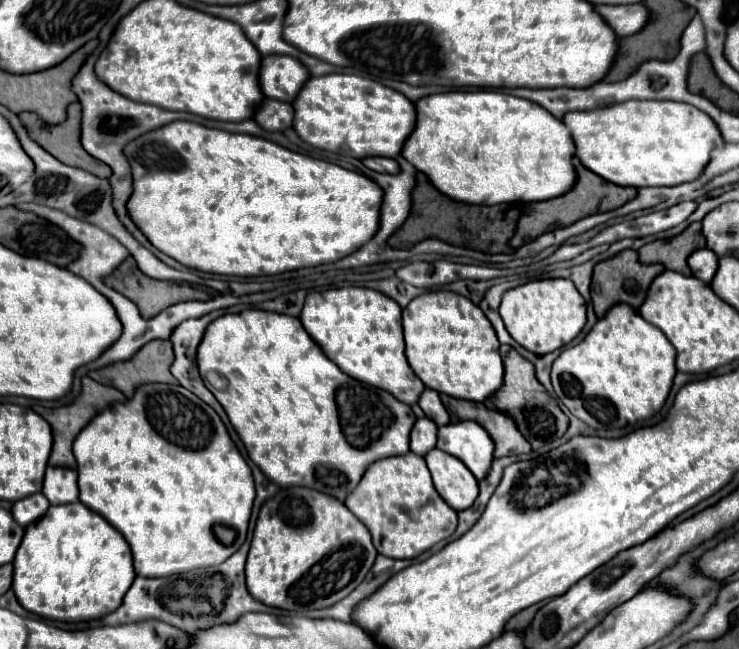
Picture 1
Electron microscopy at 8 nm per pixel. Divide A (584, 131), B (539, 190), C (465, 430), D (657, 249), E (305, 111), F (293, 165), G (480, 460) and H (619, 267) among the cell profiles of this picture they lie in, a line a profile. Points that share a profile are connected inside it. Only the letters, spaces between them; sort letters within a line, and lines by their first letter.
A
B
C G
D
E
F
H

